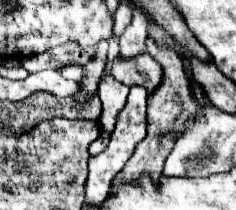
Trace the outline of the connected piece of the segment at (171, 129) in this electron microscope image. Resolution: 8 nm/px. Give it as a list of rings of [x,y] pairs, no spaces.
[[[150,38],[146,42],[148,42],[148,52],[152,54],[152,58],[162,64],[166,82],[162,82],[158,92],[154,92],[154,98],[148,98],[148,136],[144,138],[144,142],[140,142],[136,146],[132,158],[124,166],[124,170],[114,178],[112,190],[118,190],[118,186],[122,186],[130,178],[138,178],[142,174],[150,174],[152,178],[158,178],[162,174],[164,160],[176,142],[176,138],[172,138],[172,136],[178,136],[184,130],[188,118],[192,118],[194,110],[198,108],[198,100],[192,94],[192,86],[190,86],[192,82],[184,70],[182,58],[178,58],[178,54],[174,54],[174,50],[158,50],[158,46],[154,46],[154,42],[150,42]]]

